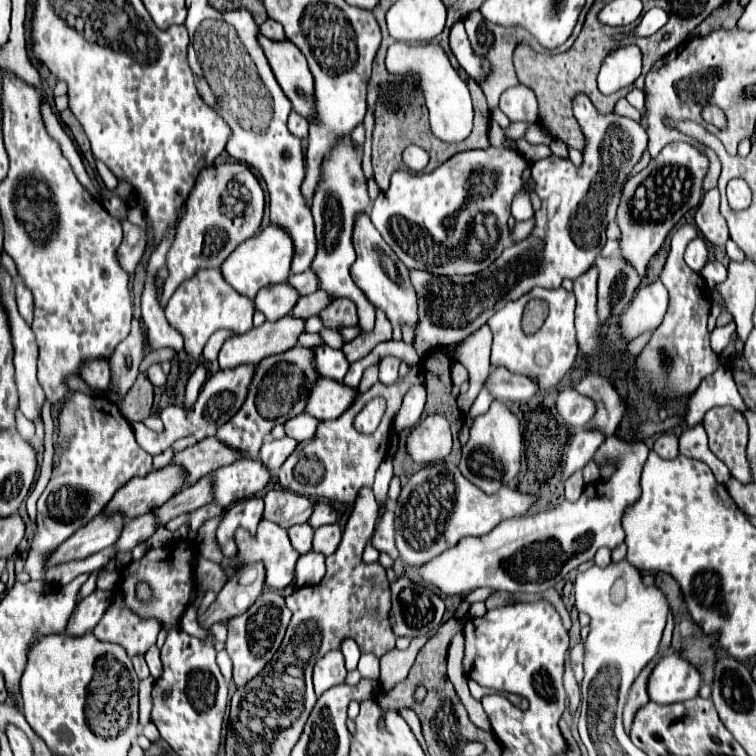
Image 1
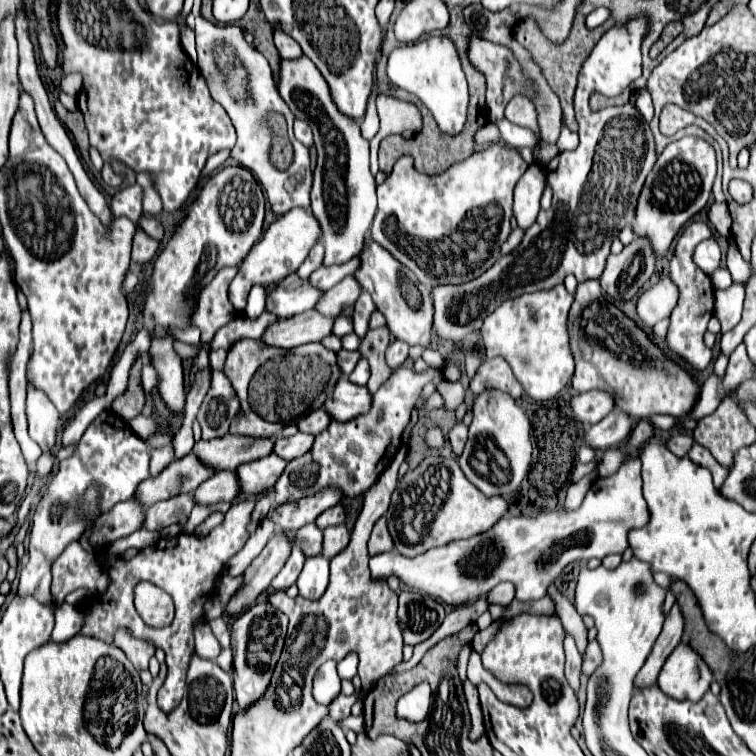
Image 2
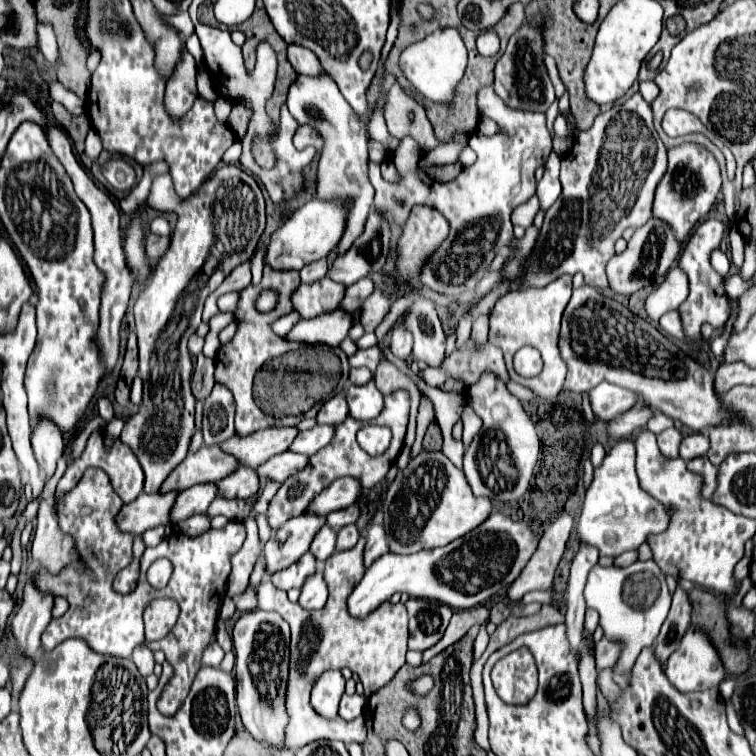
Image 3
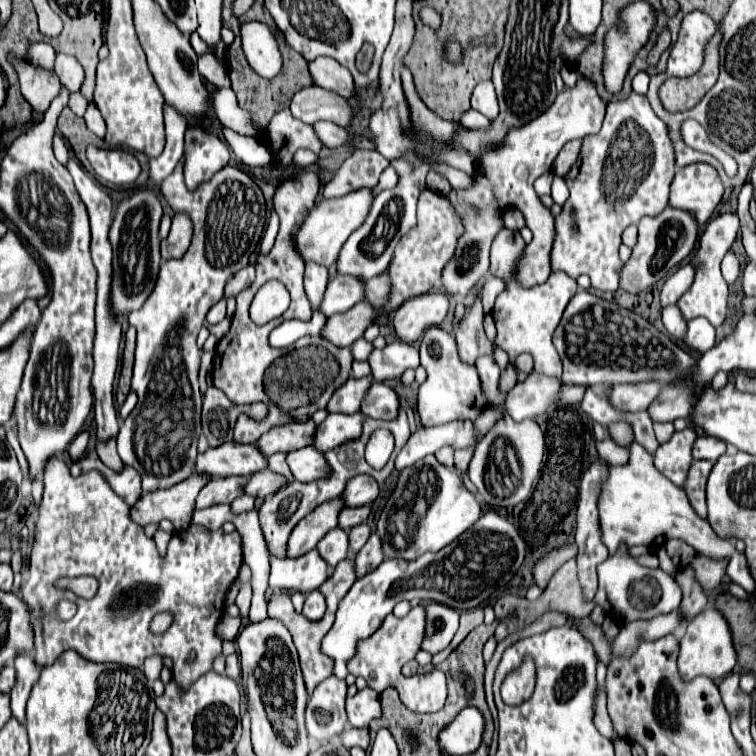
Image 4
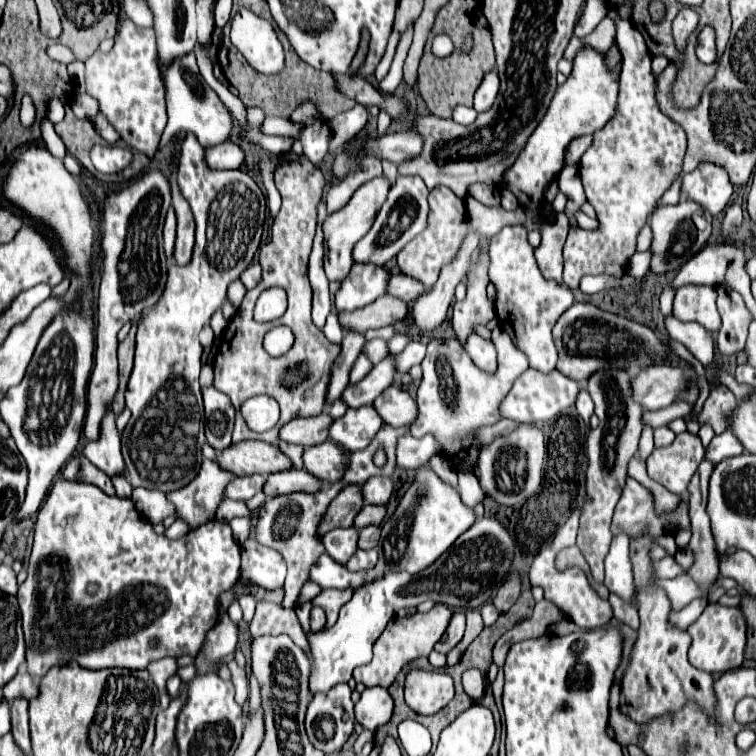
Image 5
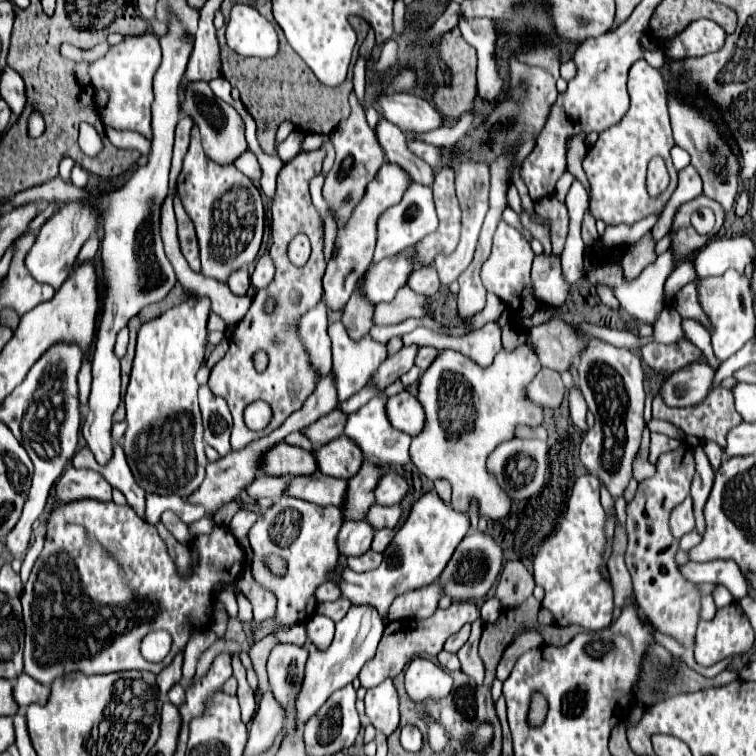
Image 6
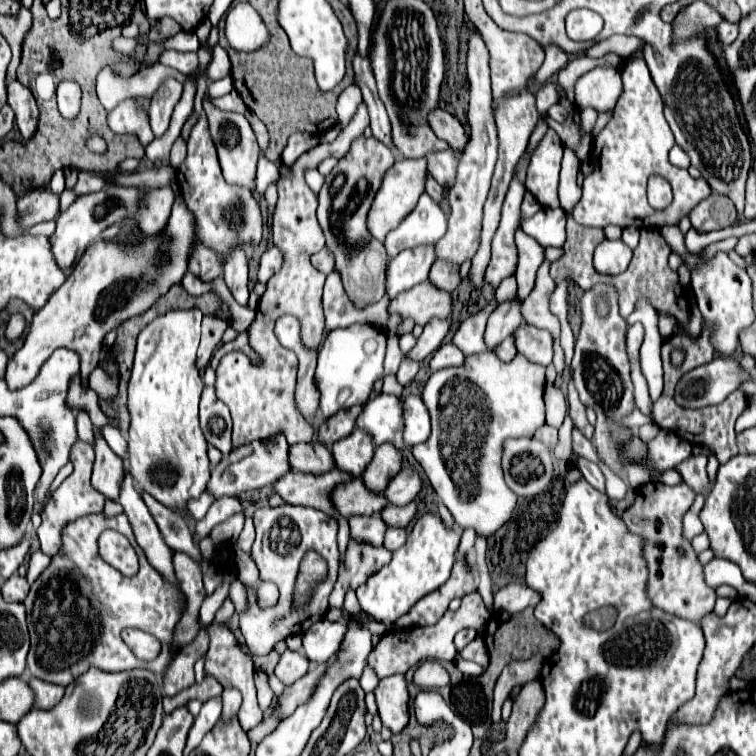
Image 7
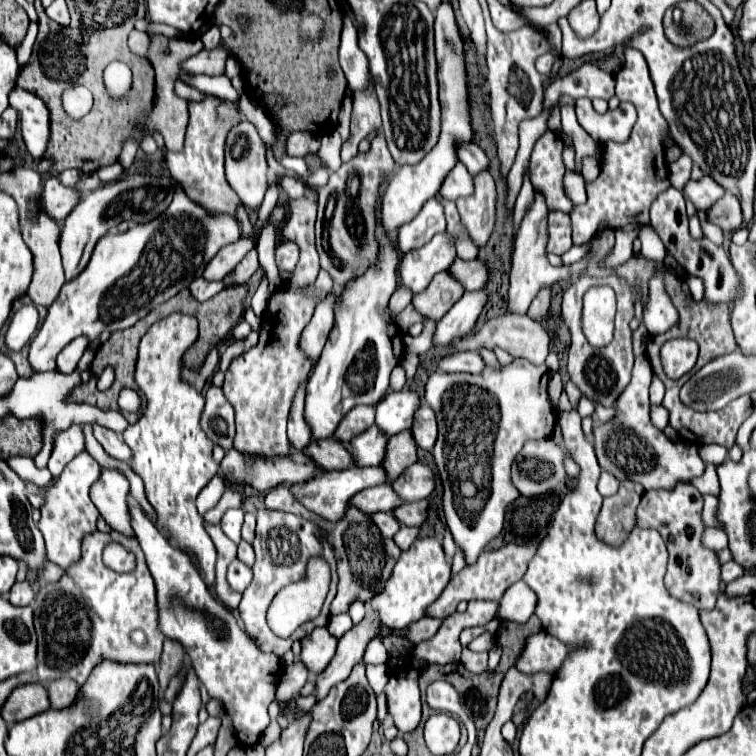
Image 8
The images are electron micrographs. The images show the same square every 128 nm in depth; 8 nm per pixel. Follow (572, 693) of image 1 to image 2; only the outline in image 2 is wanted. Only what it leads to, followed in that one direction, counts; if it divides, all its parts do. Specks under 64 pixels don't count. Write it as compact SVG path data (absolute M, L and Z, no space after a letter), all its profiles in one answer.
M566 634L564 638L564 650L566 650L566 678L574 690L580 686L580 674L582 674L582 658L576 650L576 642L572 634Z

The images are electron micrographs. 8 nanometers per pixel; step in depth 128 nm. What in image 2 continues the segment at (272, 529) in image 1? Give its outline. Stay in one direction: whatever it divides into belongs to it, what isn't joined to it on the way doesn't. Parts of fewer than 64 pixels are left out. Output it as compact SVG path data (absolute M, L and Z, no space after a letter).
M298 546L292 548L292 556L288 558L286 566L282 568L282 572L272 580L272 588L274 590L286 590L290 588L292 584L296 584L296 578L300 576L300 570L304 566L304 560L306 556L302 554L302 550Z

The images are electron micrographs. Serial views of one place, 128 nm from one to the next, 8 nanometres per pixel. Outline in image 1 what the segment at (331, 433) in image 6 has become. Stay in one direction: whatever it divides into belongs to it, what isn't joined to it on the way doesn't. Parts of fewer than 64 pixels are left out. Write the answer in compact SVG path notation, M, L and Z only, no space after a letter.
M212 436L178 452L172 462L180 464L186 470L188 486L190 486L200 478L212 474L212 470L218 470L220 466L228 466L236 462L240 456L244 456L240 454L240 450L232 450L230 446L224 446L224 442Z

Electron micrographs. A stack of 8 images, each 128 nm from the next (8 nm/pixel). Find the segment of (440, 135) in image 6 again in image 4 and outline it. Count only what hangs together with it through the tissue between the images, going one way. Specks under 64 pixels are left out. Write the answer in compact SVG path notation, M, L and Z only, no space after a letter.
M468 110L460 116L460 122L464 128L486 128L490 124L490 120L486 116L482 116L476 110Z

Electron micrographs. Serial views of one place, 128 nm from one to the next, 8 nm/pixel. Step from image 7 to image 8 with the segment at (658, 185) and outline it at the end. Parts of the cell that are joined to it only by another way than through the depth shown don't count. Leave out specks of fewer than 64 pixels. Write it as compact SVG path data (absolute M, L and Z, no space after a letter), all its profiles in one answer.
M668 188L662 192L652 208L650 208L650 224L664 242L666 250L678 260L678 264L692 276L700 276L706 284L706 294L704 298L708 302L734 302L738 294L738 276L732 268L732 262L728 258L728 252L722 246L716 246L710 240L694 240L688 230L688 216L686 216L686 206L684 206L684 196L676 192L674 188Z

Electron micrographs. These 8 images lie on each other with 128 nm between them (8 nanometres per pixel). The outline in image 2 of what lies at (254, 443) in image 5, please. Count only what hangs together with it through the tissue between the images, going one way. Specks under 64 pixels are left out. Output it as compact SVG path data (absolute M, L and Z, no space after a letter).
M188 454L168 464L168 470L164 470L156 478L144 480L136 490L136 498L144 506L152 506L160 500L168 500L184 492L190 494L214 472L216 470L208 470L208 466L204 466L204 462L196 458L196 454Z

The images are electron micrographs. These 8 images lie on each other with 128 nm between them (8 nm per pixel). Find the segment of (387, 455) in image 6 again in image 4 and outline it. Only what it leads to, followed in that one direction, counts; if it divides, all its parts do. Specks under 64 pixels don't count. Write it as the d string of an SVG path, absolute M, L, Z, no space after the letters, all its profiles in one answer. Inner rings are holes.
M356 412L352 416L348 416L348 414L328 414L328 418L316 430L314 446L320 452L328 452L328 450L340 446L340 442L360 438L362 424L364 424L364 414L360 414L360 412ZM466 420L416 430L410 436L410 440L406 442L406 446L400 450L400 454L396 458L396 470L404 470L404 468L412 466L420 458L434 454L436 450L440 450L444 446L452 446L454 450L474 448L474 446L478 446L482 436L484 434L474 430L474 424L466 422Z

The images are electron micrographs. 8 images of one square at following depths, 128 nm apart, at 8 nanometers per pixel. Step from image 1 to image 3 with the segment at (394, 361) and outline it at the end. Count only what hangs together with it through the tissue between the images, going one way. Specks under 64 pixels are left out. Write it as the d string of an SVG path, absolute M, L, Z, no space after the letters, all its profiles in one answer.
M400 320L390 332L390 352L402 360L408 360L412 354L412 334L404 330L404 324Z

